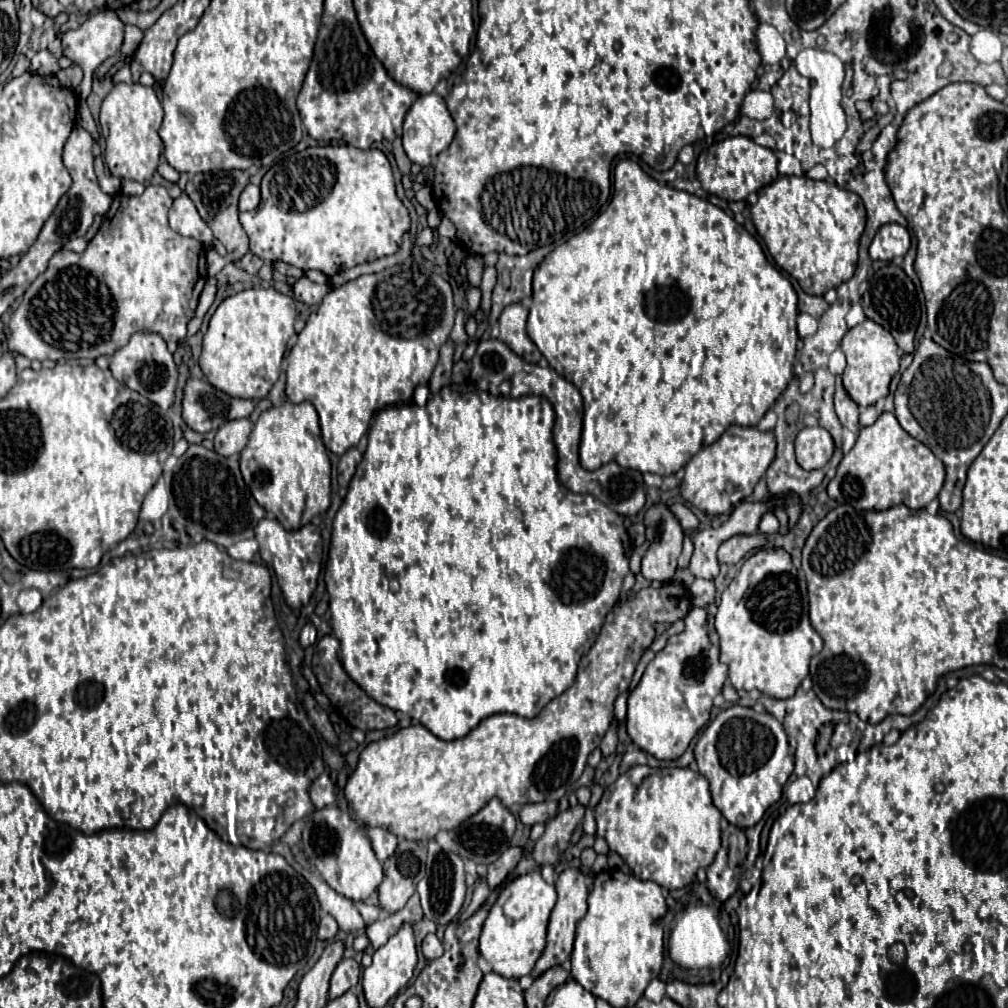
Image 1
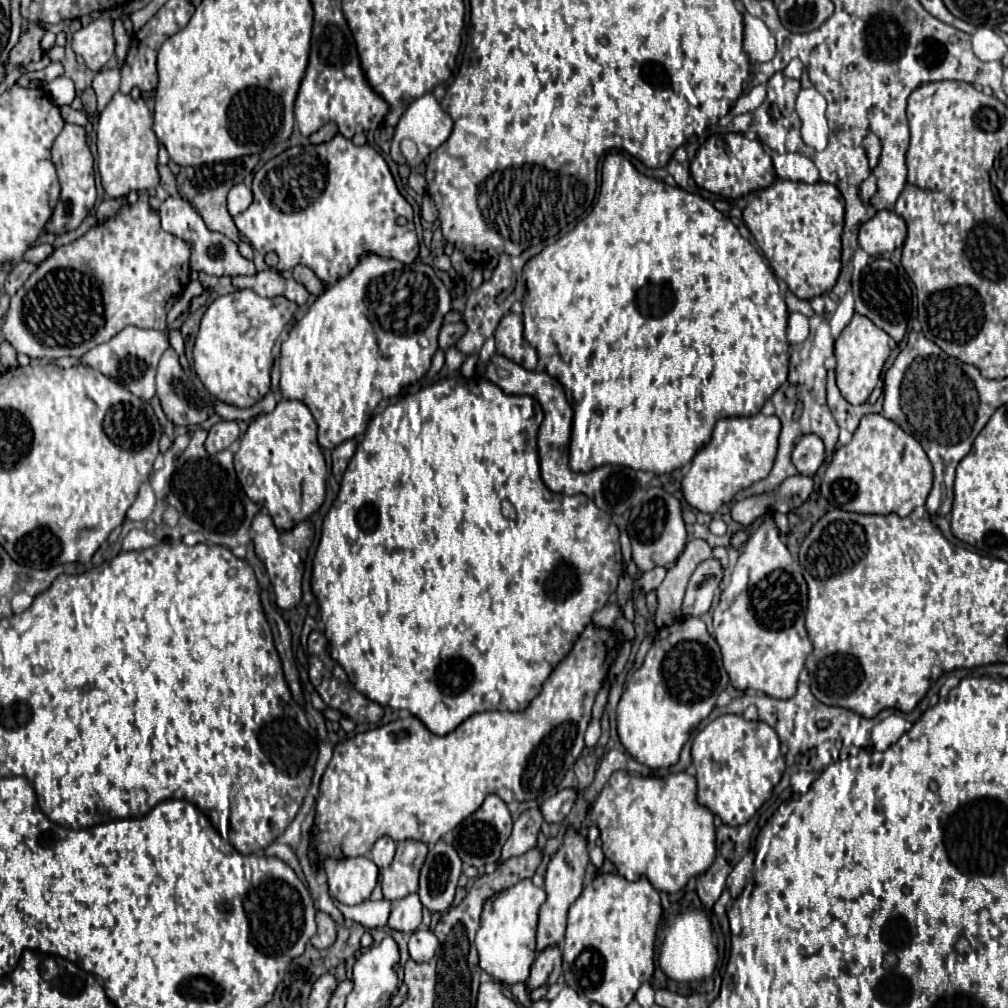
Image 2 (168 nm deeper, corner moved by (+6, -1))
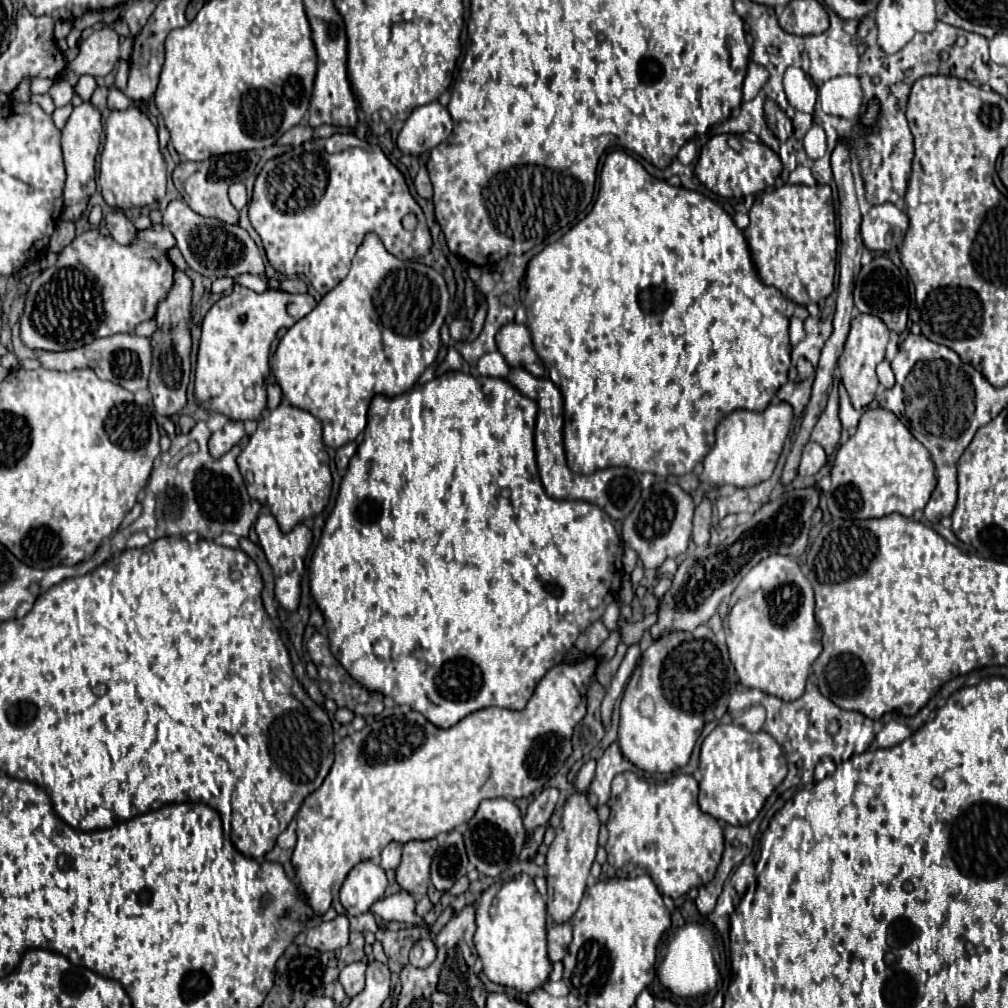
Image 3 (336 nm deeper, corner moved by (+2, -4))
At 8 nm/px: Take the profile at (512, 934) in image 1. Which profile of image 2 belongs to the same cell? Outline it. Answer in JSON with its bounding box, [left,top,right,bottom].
[475,880,547,984]

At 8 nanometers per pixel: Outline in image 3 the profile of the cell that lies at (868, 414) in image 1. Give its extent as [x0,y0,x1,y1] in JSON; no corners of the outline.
[877,359,895,389]

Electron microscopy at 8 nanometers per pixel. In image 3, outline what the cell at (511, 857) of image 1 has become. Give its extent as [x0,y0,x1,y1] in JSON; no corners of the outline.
[525,787,559,833]

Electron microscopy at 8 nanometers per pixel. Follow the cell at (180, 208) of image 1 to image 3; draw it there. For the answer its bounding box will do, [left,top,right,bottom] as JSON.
[163,201,265,279]

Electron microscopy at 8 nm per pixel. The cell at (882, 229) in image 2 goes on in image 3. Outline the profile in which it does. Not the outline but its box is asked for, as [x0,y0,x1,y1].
[861,203,909,251]

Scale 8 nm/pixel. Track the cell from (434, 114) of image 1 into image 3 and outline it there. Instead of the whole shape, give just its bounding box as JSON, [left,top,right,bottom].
[397,101,453,155]

